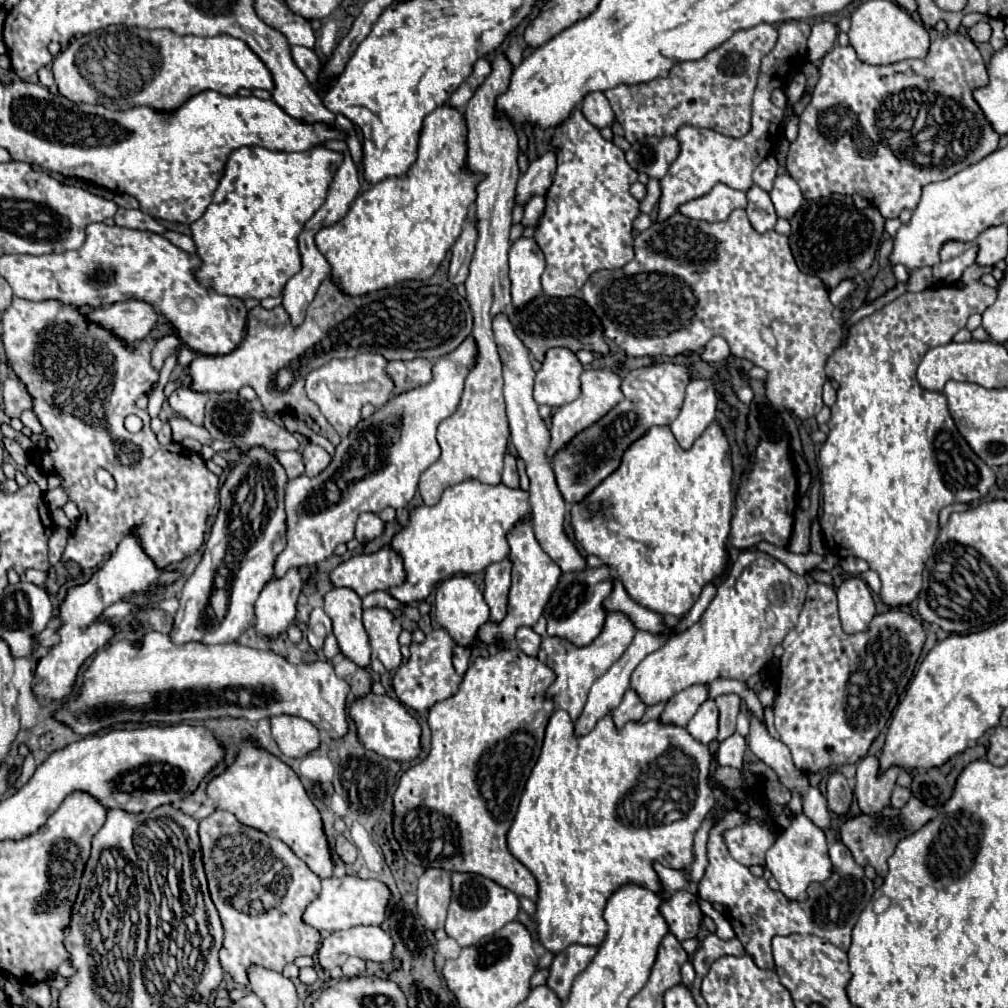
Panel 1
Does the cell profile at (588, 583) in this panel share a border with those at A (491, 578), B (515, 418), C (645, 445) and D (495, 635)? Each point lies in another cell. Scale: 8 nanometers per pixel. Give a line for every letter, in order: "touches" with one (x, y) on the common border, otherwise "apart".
A: apart
B: touches (573, 570)
C: touches (611, 568)
D: touches (551, 593)

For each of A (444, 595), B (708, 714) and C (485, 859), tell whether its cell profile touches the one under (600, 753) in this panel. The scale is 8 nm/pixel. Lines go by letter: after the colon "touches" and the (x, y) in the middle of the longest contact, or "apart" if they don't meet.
A: apart
B: touches (695, 737)
C: touches (517, 809)

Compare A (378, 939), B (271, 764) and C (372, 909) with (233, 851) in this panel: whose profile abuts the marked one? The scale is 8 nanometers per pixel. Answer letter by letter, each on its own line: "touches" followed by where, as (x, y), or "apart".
A: touches (319, 945)
B: touches (272, 837)
C: touches (306, 908)

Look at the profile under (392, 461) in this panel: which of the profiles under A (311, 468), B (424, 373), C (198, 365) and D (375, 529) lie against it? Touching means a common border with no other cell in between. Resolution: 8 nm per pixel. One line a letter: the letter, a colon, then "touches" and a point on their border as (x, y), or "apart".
A: touches (320, 472)
B: touches (419, 385)
C: touches (453, 349)
D: touches (358, 518)

